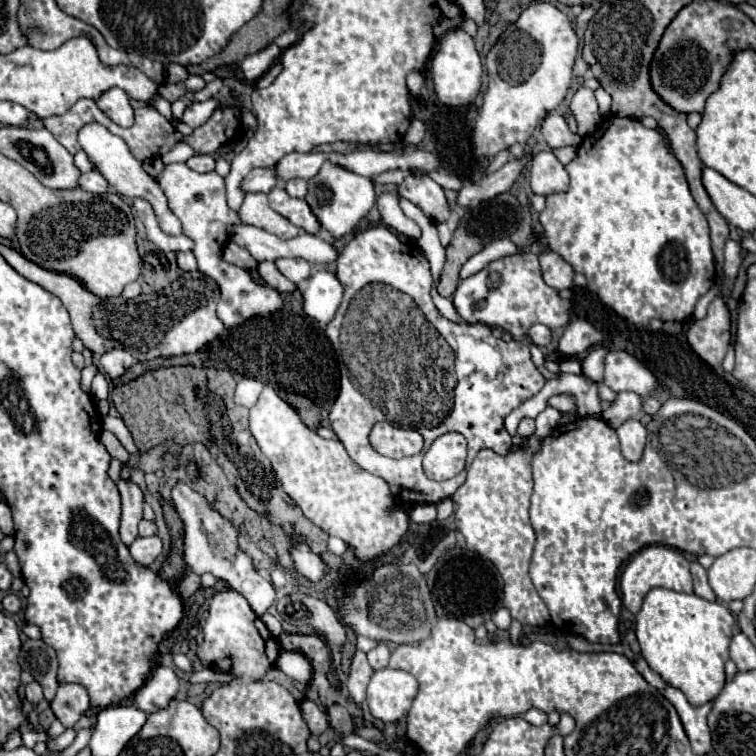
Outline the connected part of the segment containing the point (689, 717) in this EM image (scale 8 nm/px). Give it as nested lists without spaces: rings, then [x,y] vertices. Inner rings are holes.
[[[666,687],[662,691],[662,695],[676,707],[678,715],[680,715],[680,721],[686,729],[686,735],[690,739],[690,745],[692,745],[692,751],[698,753],[698,755],[704,755],[712,749],[710,745],[710,729],[708,729],[708,723],[706,723],[706,717],[712,709],[712,703],[706,703],[706,705],[700,705],[700,707],[694,707],[686,701],[686,697],[682,695],[682,691],[674,689],[674,687]]]

